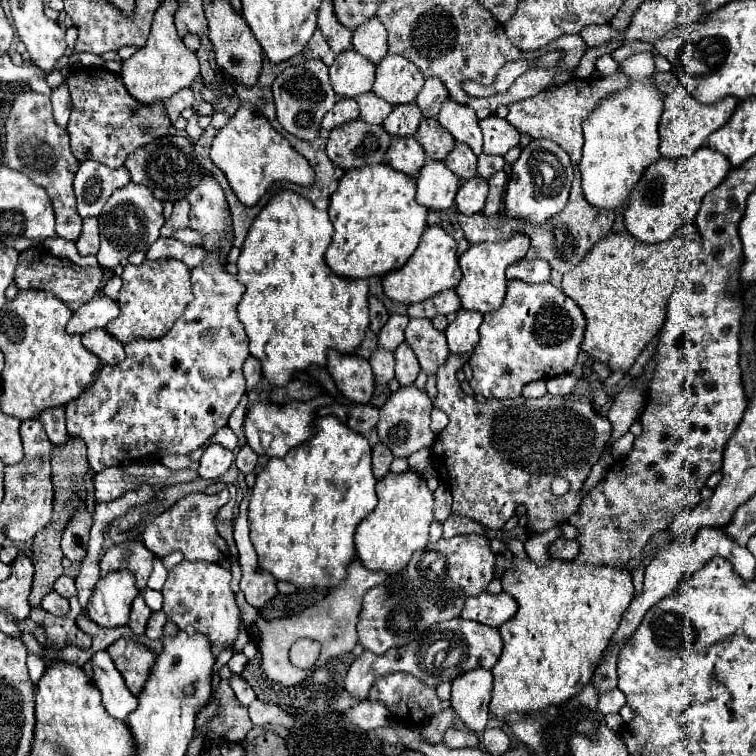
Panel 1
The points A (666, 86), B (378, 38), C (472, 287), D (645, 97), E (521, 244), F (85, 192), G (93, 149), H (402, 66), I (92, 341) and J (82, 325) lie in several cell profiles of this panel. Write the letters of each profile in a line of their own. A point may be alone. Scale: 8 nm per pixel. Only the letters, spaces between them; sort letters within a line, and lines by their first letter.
A
B
C E
D
F
G
H
I
J

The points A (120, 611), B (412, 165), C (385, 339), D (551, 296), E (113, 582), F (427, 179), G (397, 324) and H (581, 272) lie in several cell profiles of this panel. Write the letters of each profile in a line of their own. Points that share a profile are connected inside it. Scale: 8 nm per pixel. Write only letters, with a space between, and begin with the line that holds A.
A E
B
C G
D
F
H

